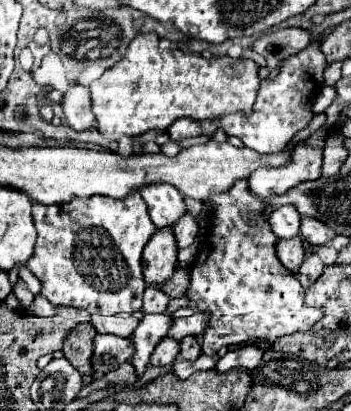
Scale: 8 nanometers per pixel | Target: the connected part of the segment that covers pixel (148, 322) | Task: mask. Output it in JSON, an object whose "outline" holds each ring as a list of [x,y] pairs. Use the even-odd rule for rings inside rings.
{"outline":[[[163,313],[163,315],[143,315],[139,327],[129,337],[135,345],[135,355],[133,355],[131,363],[135,365],[139,377],[143,375],[143,371],[149,363],[151,351],[155,349],[159,339],[163,339],[169,333],[171,325],[173,325],[173,317],[167,315],[167,313]]]}

